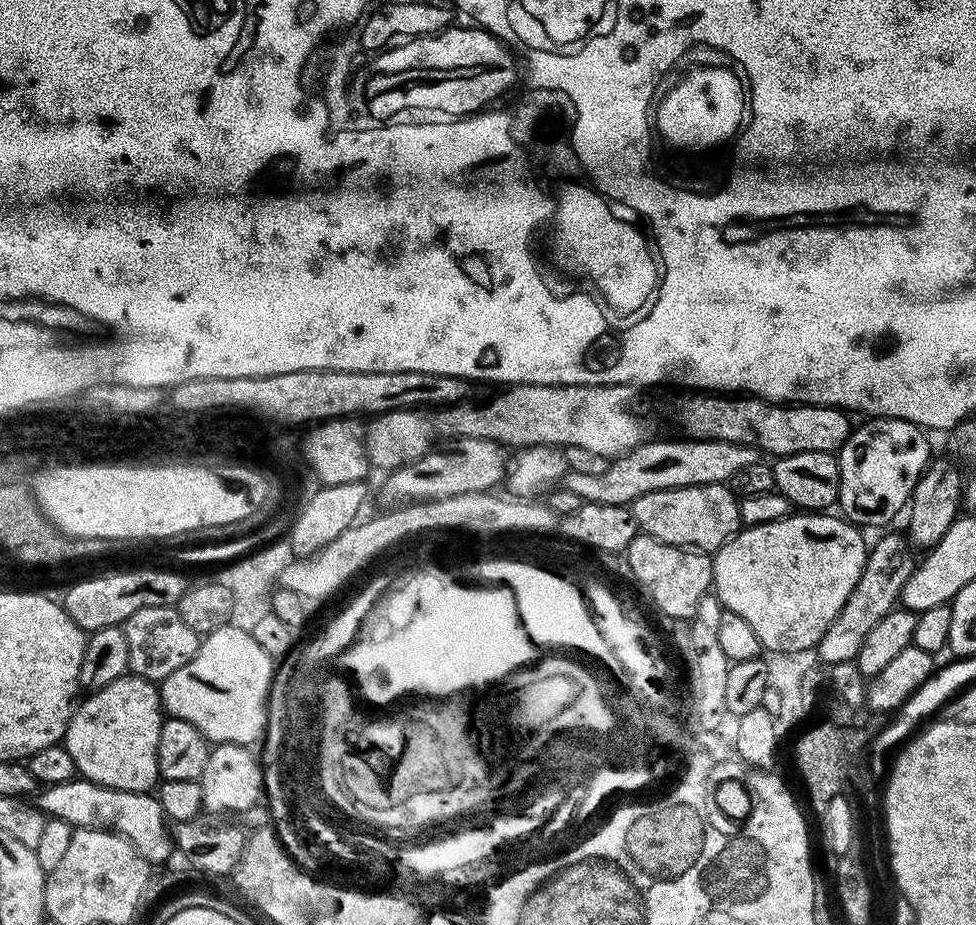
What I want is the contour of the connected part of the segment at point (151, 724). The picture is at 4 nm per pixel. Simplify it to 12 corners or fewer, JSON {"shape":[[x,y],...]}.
{"shape":[[125,674],[75,705],[77,773],[151,793],[159,687]]}

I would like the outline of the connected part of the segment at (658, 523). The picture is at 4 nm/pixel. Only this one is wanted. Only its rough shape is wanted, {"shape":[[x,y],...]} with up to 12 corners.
{"shape":[[725,483],[646,493],[637,529],[705,554],[741,529]]}

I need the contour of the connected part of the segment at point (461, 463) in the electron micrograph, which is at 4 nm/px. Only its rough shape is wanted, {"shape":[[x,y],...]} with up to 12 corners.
{"shape":[[485,437],[453,439],[386,482],[397,497],[465,497],[504,480],[510,456]]}

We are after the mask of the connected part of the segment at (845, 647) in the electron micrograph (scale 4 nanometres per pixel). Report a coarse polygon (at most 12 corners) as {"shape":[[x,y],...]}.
{"shape":[[903,535],[869,547],[850,598],[816,644],[821,665],[855,661],[918,565]]}

